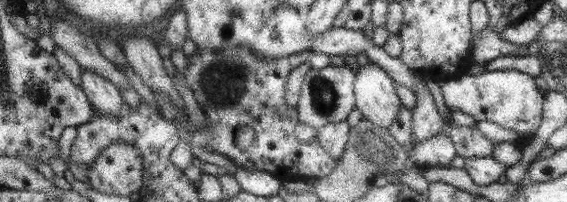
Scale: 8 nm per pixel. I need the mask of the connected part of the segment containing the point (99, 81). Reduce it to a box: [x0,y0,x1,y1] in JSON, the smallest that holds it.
[83,70,123,115]

